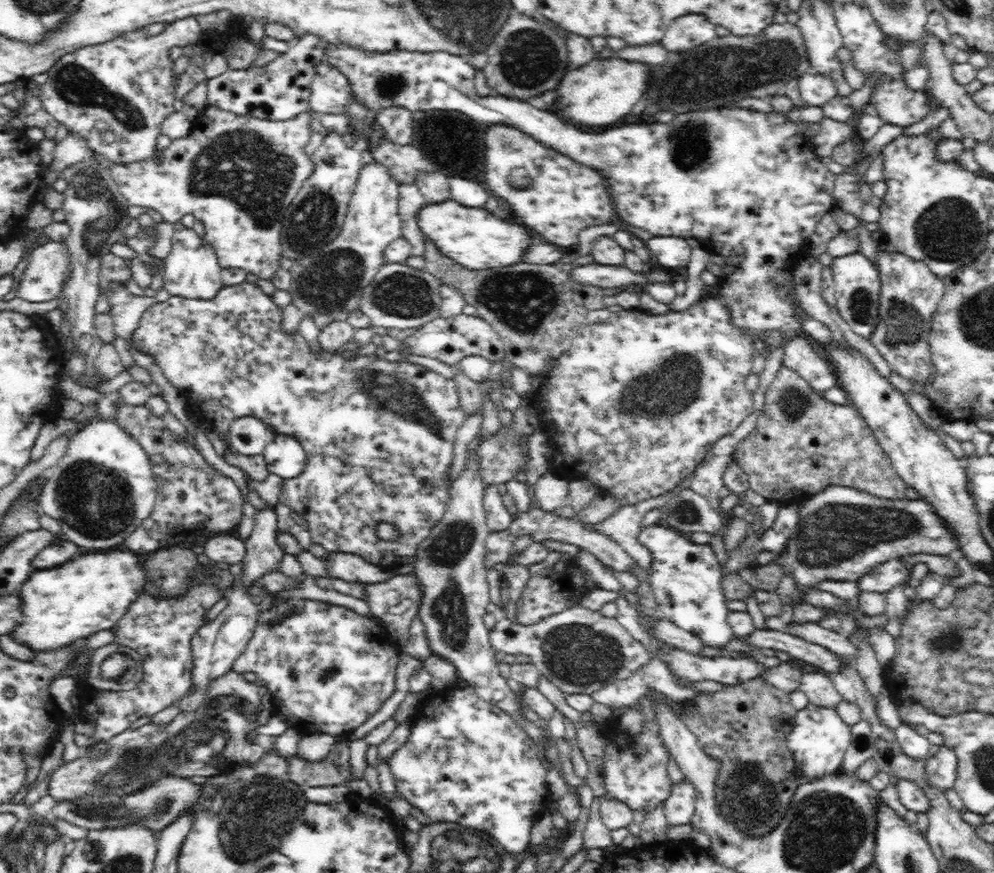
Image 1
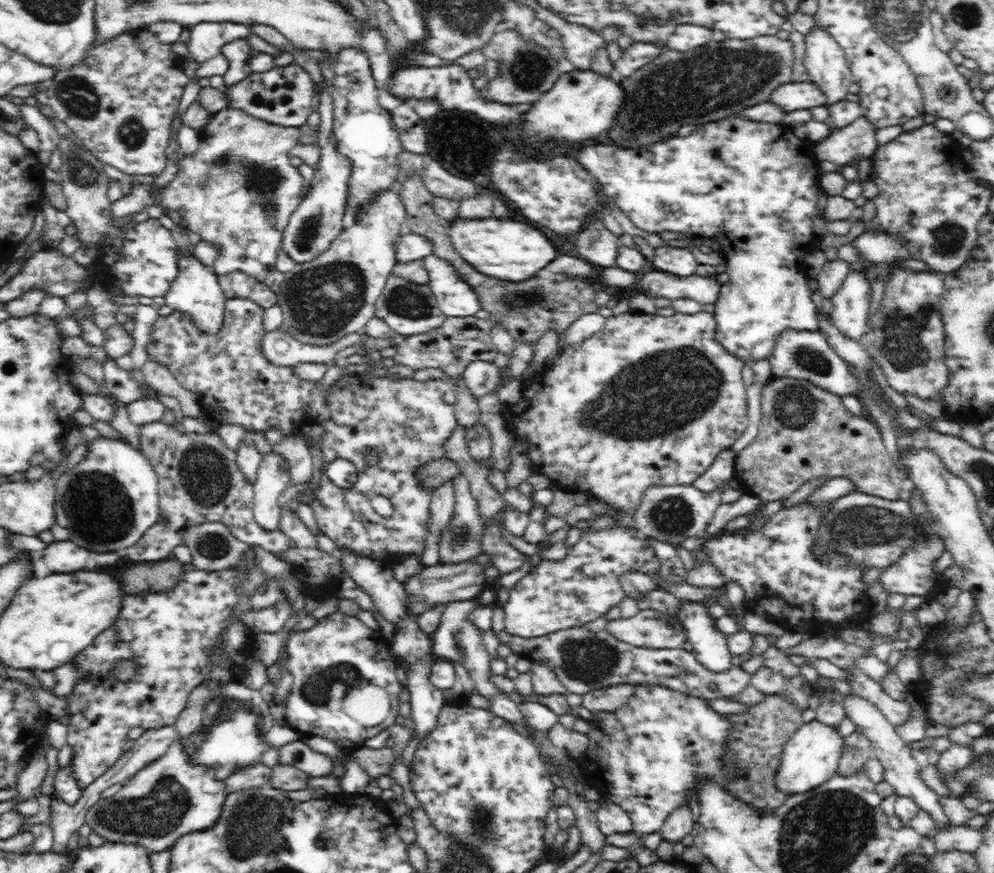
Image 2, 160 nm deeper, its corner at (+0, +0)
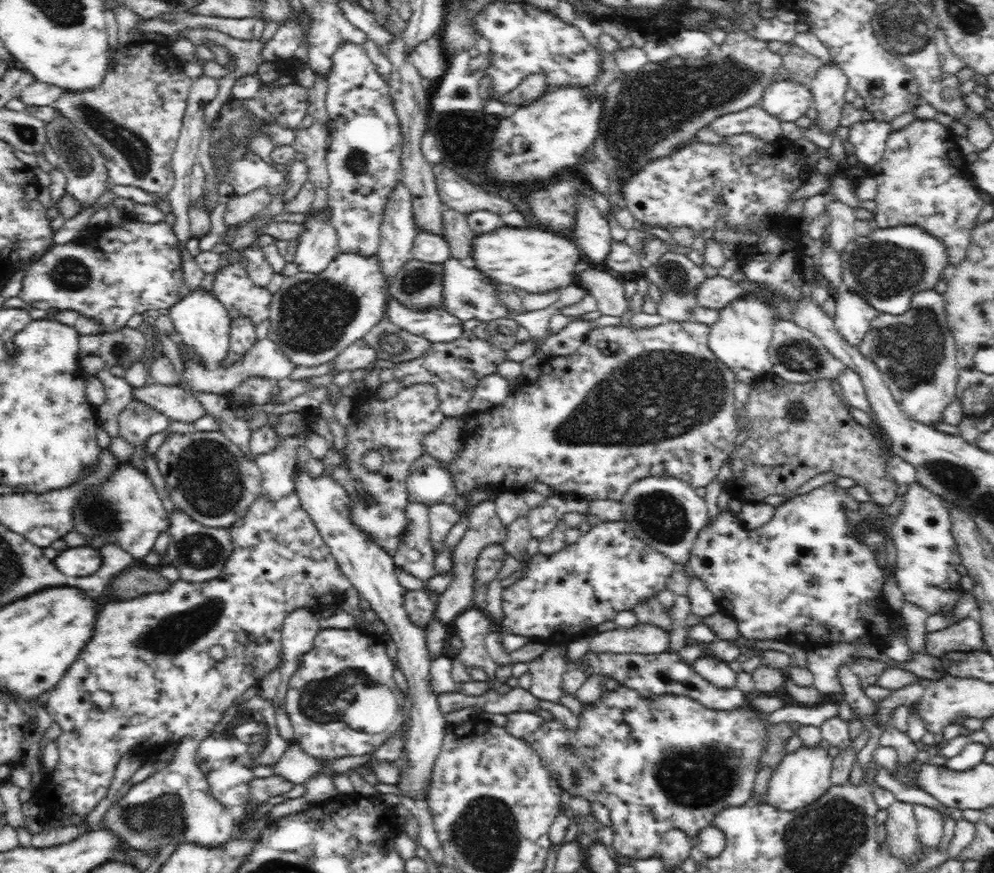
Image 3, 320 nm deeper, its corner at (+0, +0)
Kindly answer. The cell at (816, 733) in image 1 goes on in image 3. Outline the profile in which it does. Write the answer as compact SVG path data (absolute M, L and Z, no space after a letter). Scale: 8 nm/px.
M821 742L821 747L817 749L802 746L793 753L784 754L780 764L774 768L763 802L778 810L792 812L796 808L816 802L822 794L826 794L833 785L831 783L833 756L827 753L827 749L828 747Z

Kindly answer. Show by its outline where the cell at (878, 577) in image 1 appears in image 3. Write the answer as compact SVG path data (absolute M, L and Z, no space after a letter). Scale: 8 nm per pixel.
M917 482L910 483L904 497L904 506L891 526L896 547L895 575L905 601L916 604L928 615L951 613L963 595L958 566L962 563L952 533L950 511L944 501Z

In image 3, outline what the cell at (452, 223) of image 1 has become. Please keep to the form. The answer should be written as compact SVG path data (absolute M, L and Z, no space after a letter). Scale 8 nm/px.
M505 225L496 232L476 234L472 240L472 258L482 274L509 289L542 294L566 286L580 286L576 264L582 258L581 252L572 240L550 232Z

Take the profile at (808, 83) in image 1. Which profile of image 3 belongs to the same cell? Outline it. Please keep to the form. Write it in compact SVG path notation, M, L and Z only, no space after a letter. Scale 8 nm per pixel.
M781 78L766 88L760 106L781 122L797 122L815 104L808 86Z

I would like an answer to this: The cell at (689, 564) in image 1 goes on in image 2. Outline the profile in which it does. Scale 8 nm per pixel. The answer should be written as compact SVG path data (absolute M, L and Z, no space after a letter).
M683 601L679 619L693 646L691 653L704 668L720 673L728 671L732 656L727 645L727 635L716 627L716 620L709 615L709 606L702 602Z

